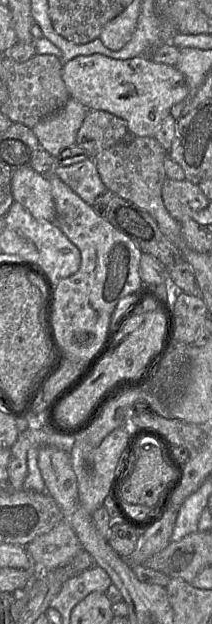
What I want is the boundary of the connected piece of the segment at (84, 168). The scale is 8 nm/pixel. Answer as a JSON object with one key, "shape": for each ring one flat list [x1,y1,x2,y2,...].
{"shape":[[92,158,69,166,56,166,52,172,47,173,54,173,57,175,67,186,69,186,78,196,81,197,83,201,85,201,90,206,93,205,95,199,98,196,108,190,102,182,96,168,95,161]]}

